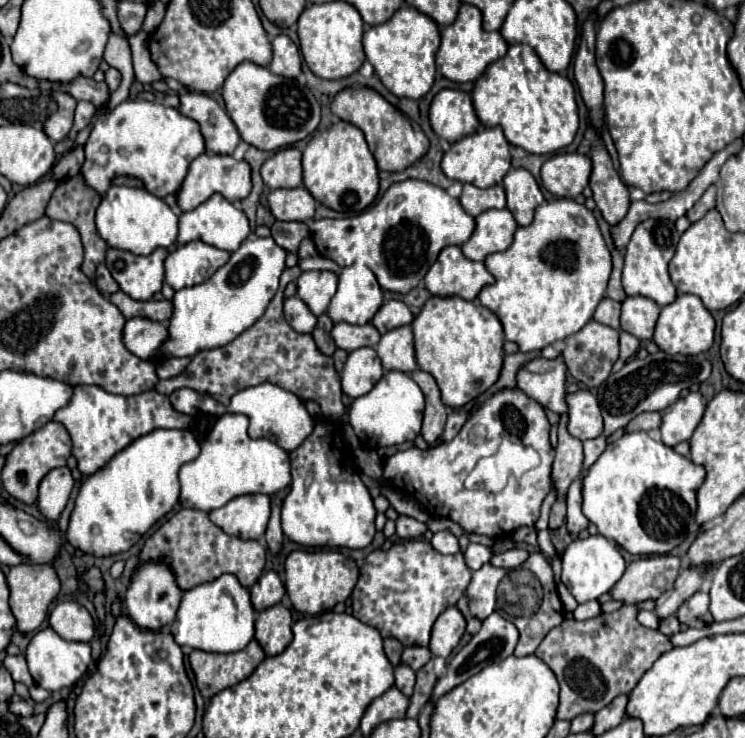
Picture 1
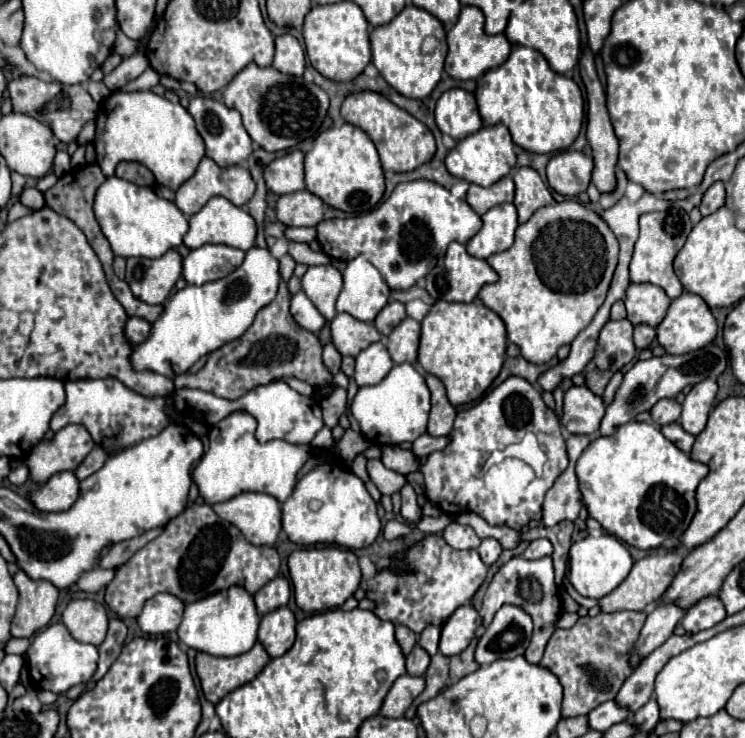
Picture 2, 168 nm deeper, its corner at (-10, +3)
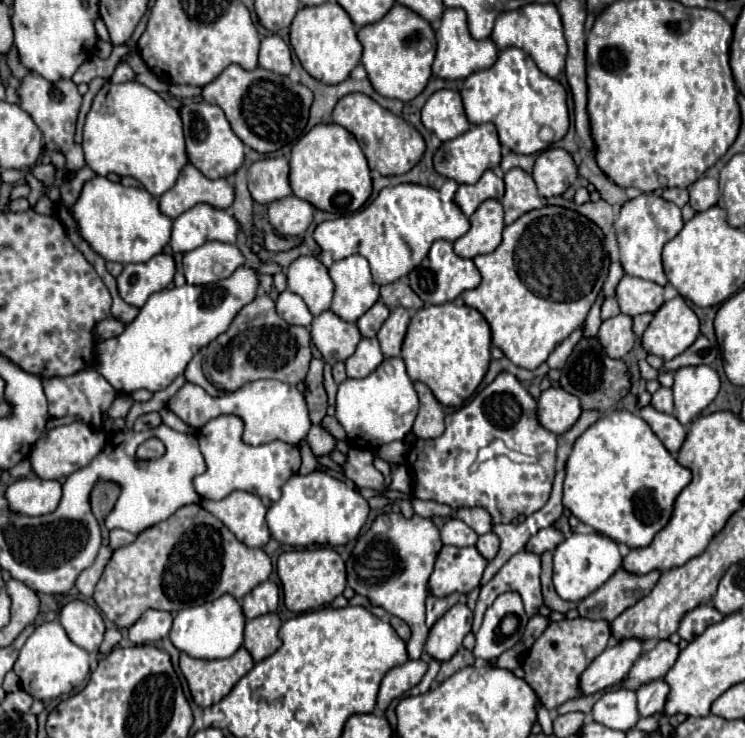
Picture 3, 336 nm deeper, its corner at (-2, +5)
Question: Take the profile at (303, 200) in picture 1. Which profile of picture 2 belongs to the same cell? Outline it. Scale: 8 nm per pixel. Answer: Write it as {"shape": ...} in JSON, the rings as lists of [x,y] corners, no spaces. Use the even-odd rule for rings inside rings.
{"shape":[[[310,191],[282,195],[276,203],[278,219],[288,227],[314,227],[322,221],[324,203]]]}

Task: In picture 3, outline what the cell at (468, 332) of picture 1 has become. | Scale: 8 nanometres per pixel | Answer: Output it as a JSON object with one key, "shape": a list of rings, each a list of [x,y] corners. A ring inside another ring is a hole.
{"shape":[[[462,303],[428,305],[418,309],[410,319],[402,343],[402,359],[408,377],[426,383],[444,407],[462,407],[474,395],[488,371],[490,345],[490,327],[476,309]]]}

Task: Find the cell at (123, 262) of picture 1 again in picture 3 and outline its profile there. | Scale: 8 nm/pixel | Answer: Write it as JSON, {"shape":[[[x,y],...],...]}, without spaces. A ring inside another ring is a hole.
{"shape":[[[156,255],[146,263],[130,263],[118,277],[118,291],[120,297],[134,305],[142,307],[146,299],[162,291],[174,279],[174,259],[170,255]]]}

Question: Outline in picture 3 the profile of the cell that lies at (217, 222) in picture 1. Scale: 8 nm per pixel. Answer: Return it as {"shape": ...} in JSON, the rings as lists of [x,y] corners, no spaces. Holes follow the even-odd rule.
{"shape":[[[196,205],[174,219],[170,247],[174,253],[188,253],[206,241],[236,243],[238,223],[224,209],[210,205]]]}

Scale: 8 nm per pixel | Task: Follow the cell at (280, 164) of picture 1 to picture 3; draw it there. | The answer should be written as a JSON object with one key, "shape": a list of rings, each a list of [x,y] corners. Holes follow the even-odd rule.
{"shape":[[[270,157],[252,163],[248,169],[248,189],[256,203],[270,205],[292,193],[288,185],[288,159]]]}

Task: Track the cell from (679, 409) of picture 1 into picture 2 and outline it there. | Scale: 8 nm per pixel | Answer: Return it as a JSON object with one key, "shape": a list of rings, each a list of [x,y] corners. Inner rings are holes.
{"shape":[[[704,379],[692,387],[692,391],[686,395],[682,403],[682,415],[678,423],[686,433],[698,435],[708,421],[710,409],[714,407],[714,397],[716,397],[718,385],[712,379]]]}

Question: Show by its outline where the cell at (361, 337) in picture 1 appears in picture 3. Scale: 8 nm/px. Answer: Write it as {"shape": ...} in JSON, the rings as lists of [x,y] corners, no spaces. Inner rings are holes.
{"shape":[[[324,311],[312,319],[310,337],[316,349],[322,353],[324,361],[330,365],[346,361],[356,351],[356,345],[362,339],[354,323],[342,321],[332,311]]]}

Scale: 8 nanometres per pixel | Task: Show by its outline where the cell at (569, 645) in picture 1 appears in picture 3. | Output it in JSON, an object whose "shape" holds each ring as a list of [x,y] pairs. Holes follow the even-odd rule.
{"shape":[[[564,619],[558,623],[550,623],[546,631],[534,641],[530,651],[524,657],[524,673],[526,683],[534,689],[538,699],[544,703],[548,711],[554,711],[564,701],[580,697],[578,677],[600,651],[606,649],[610,639],[610,625],[606,621],[590,621],[590,619]]]}

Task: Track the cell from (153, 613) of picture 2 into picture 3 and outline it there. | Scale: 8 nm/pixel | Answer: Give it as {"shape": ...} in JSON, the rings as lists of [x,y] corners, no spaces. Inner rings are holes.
{"shape":[[[146,611],[132,627],[130,627],[130,641],[134,645],[142,645],[148,641],[158,641],[168,637],[172,627],[172,615],[168,611]]]}

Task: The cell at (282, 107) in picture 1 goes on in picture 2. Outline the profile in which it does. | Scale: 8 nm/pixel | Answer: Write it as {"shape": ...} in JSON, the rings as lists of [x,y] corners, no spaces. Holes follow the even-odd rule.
{"shape":[[[250,63],[248,67],[244,67],[230,81],[230,85],[224,89],[224,103],[228,107],[240,111],[242,121],[244,121],[244,129],[248,131],[248,135],[252,137],[252,141],[258,143],[262,149],[268,149],[272,153],[290,149],[290,147],[298,145],[300,141],[304,141],[308,137],[316,137],[318,131],[320,131],[322,121],[328,115],[328,95],[318,85],[306,83],[302,77],[284,75],[284,73],[280,73],[274,67],[260,67],[256,63]]]}

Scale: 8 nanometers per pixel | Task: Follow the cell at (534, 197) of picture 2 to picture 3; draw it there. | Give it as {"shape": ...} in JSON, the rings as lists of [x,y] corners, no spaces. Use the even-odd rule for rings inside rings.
{"shape":[[[510,169],[504,175],[504,183],[506,183],[506,195],[502,199],[502,207],[506,225],[514,223],[524,213],[540,209],[544,205],[544,199],[538,195],[536,183],[530,173],[522,169]]]}

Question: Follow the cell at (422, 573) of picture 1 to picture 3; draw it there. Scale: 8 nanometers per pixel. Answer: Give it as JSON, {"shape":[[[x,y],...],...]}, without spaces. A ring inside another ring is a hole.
{"shape":[[[444,545],[434,573],[430,575],[430,591],[436,597],[446,597],[450,593],[470,593],[478,587],[488,561],[478,553],[476,547],[450,547]]]}

